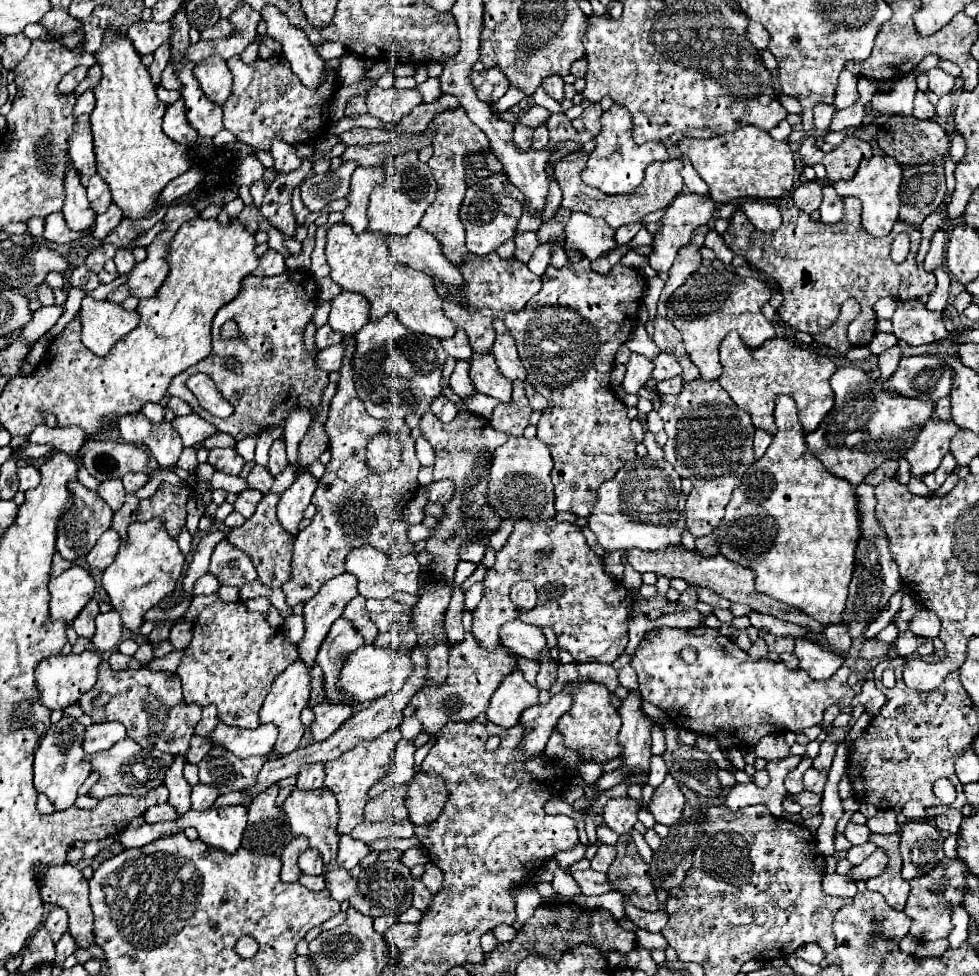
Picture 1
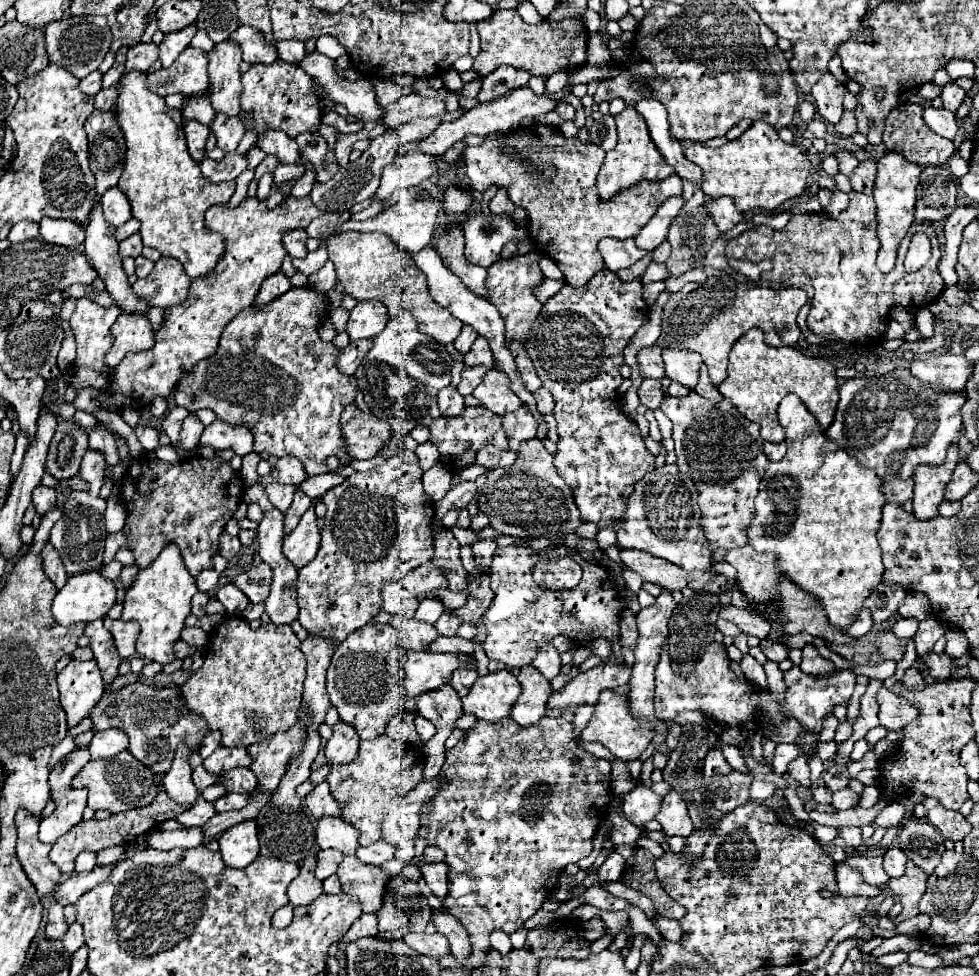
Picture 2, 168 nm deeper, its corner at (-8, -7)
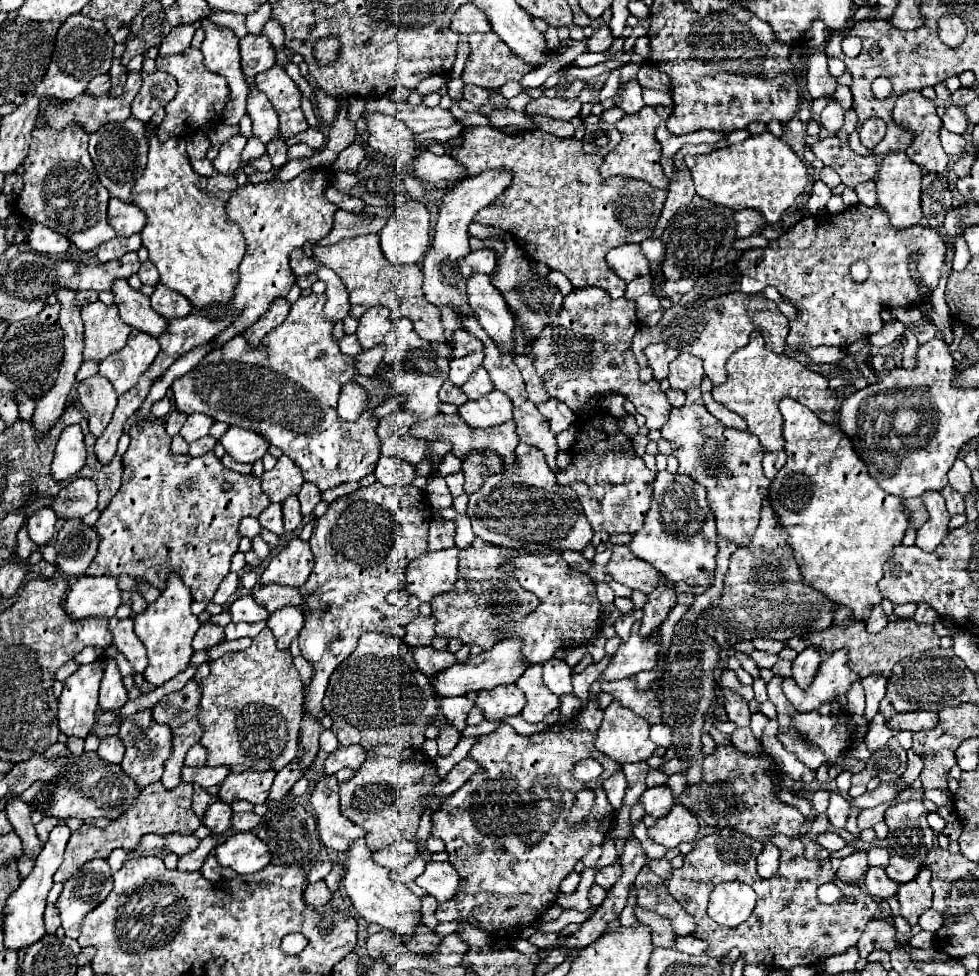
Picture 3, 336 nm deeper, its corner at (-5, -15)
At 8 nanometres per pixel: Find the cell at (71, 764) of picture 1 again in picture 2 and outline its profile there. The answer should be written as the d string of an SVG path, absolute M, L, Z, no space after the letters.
M73 750L65 758L67 762L55 764L55 770L49 774L51 796L57 808L49 818L41 820L39 840L45 844L55 844L59 836L67 834L75 824L79 824L87 806L87 790L73 790L71 780L89 762L89 750Z

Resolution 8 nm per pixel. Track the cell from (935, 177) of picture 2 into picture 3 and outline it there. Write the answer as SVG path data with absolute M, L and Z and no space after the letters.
M926 174L922 178L922 212L938 216L952 208L952 192L946 174Z

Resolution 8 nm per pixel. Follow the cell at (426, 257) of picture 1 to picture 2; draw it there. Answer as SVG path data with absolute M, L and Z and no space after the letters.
M431 244L425 246L421 252L417 252L417 254L413 256L413 260L415 260L415 264L417 264L417 266L425 272L425 276L427 276L427 284L429 284L431 298L433 298L437 304L445 306L455 318L463 320L463 324L473 326L483 338L487 338L487 342L489 342L489 346L491 346L491 352L493 352L493 358L495 358L495 368L507 374L513 392L521 398L523 406L527 406L529 412L531 412L531 414L537 418L537 422L539 422L537 438L539 438L539 440L545 440L545 438L547 438L547 424L545 424L543 416L541 416L541 414L537 412L537 408L535 408L535 398L533 398L533 394L525 388L525 384L523 384L523 380L521 380L521 374L517 372L517 366L515 366L513 354L507 350L507 344L505 344L505 326L503 326L503 320L501 320L497 308L495 308L489 300L483 300L481 296L473 294L473 292L461 282L459 276L455 276L453 272L449 272L449 270L443 266L441 256L437 256L437 252L435 252L435 248L433 248Z

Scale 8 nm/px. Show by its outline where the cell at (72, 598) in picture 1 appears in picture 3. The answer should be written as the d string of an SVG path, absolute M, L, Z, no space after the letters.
M80 576L68 590L64 612L70 620L112 618L120 606L120 590L112 576Z

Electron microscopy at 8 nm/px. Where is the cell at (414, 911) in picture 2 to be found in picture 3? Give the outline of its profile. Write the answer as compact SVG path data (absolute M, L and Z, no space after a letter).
M418 924L414 938L410 938L410 940L406 942L408 950L410 950L410 952L414 952L414 954L432 952L432 950L434 950L434 946L438 946L438 944L440 944L440 938L438 938L430 928L426 928L424 924Z

